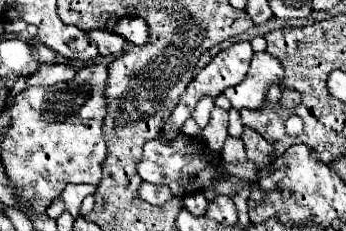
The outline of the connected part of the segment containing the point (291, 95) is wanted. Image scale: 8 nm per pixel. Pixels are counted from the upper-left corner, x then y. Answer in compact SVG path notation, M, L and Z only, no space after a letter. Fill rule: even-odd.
M284 88L283 96L281 98L281 105L283 107L287 107L289 109L296 107L299 103L301 103L301 95L295 90Z

